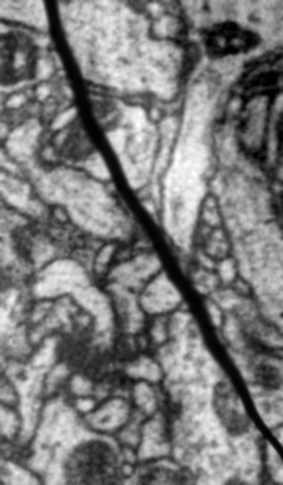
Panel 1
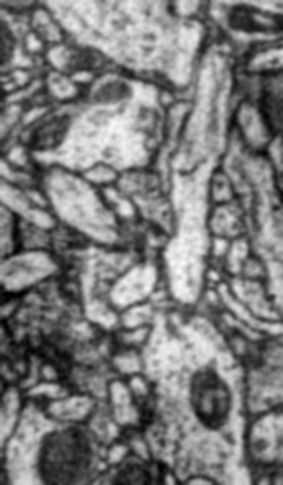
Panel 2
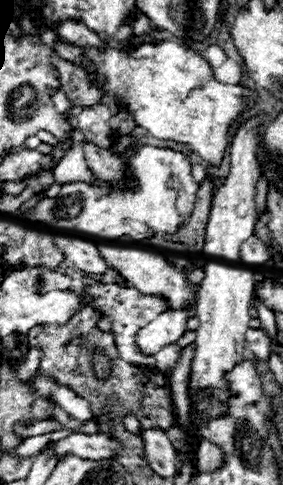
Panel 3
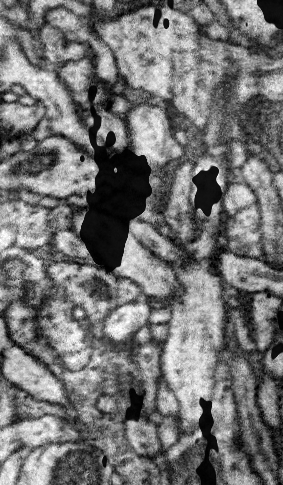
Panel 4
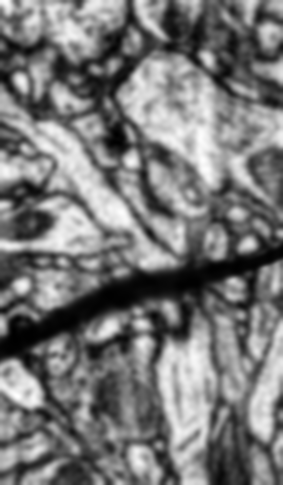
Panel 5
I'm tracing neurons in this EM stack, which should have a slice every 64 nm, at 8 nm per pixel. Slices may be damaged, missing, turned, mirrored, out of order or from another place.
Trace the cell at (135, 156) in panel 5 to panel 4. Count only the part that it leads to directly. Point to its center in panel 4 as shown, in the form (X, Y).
(119, 105)

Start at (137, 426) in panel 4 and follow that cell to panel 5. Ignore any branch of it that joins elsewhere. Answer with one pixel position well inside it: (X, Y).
(142, 459)

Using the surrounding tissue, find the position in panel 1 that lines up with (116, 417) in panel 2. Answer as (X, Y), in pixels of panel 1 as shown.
(145, 427)

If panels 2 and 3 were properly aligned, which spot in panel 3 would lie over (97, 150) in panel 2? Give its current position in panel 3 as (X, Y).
(125, 220)

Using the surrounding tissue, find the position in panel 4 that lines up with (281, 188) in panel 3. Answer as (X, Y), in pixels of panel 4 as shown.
(260, 140)

